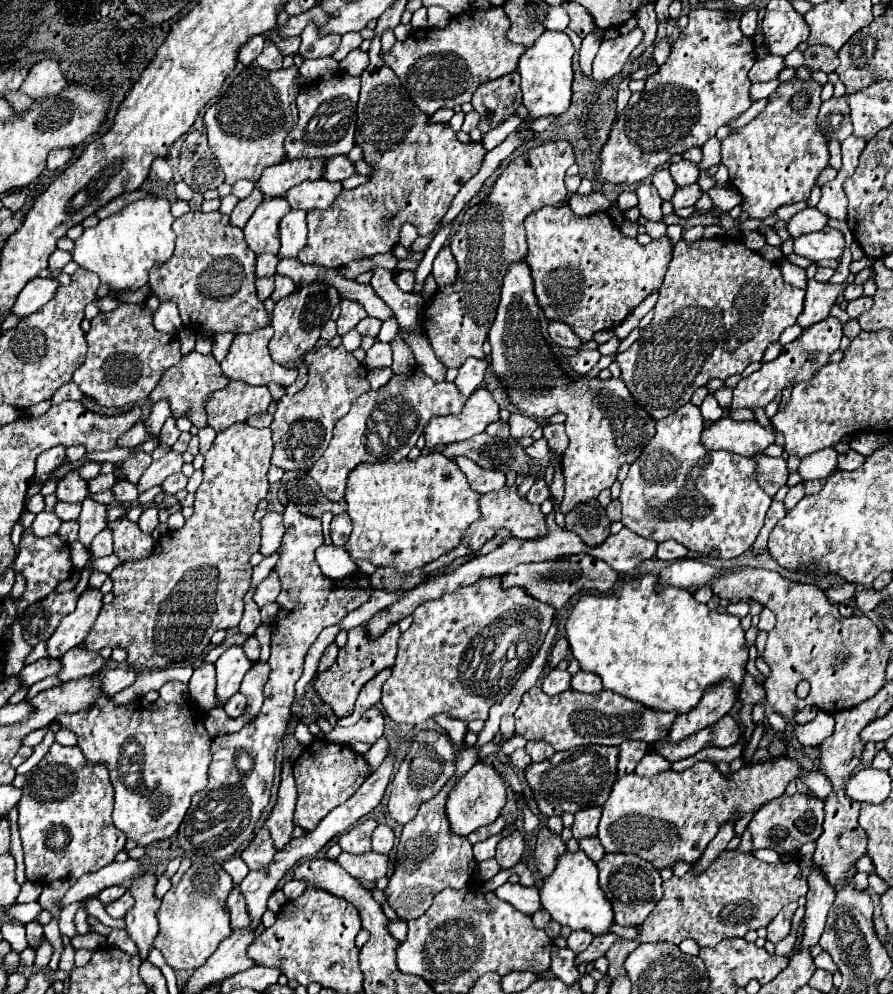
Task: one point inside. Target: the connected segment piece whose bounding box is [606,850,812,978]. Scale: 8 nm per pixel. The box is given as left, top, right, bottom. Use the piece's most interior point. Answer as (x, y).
(736, 893)

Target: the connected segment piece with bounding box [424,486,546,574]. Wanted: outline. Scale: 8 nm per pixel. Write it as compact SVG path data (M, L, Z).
M504 486L500 488L498 492L490 492L490 494L482 494L480 500L480 518L478 522L474 522L468 530L466 530L466 536L462 536L462 544L458 544L458 548L454 548L454 552L446 554L446 556L440 556L438 560L427 563L424 566L426 572L432 574L448 564L452 564L456 558L460 556L468 556L470 552L476 552L478 548L484 546L484 542L492 540L496 536L498 530L508 530L512 538L518 538L518 540L536 540L536 538L542 538L546 536L546 516L540 512L540 506L536 504L530 504L526 500L526 496L522 496L518 492L516 486Z

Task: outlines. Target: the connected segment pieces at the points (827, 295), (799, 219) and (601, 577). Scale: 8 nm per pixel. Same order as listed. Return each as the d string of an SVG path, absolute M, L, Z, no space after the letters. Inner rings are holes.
M808 280L808 294L804 302L804 312L798 316L798 326L810 328L816 322L822 322L828 314L840 292L844 292L844 284L822 284L818 280Z
M804 208L804 210L800 210L786 224L788 234L792 238L802 236L802 234L810 234L810 232L818 232L818 230L822 230L826 226L828 226L828 218L822 212L818 212L816 208Z
M574 554L574 556L564 556L560 560L546 560L540 564L520 564L518 568L512 568L502 576L502 588L520 586L522 590L526 590L528 596L554 606L554 610L560 610L574 594L580 594L582 590L608 592L616 584L616 580L618 580L618 572L612 570L606 562L594 560L588 554Z

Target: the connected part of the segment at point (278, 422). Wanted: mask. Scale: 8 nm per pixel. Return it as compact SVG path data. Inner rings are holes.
M320 346L306 354L308 364L308 384L294 396L282 396L278 400L278 410L274 412L274 422L270 424L274 454L272 464L282 470L308 470L332 440L332 428L352 406L352 402L370 390L366 380L366 368L344 348Z

